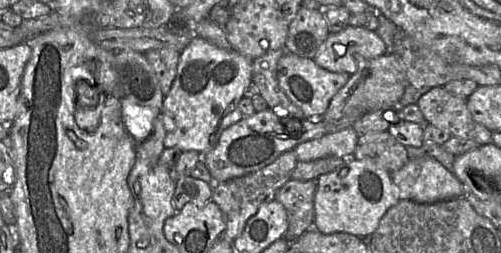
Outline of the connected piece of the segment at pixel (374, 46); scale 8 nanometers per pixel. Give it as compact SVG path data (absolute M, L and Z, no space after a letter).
M348 26L340 32L330 33L312 60L328 71L353 75L365 61L385 52L386 44L376 31Z

